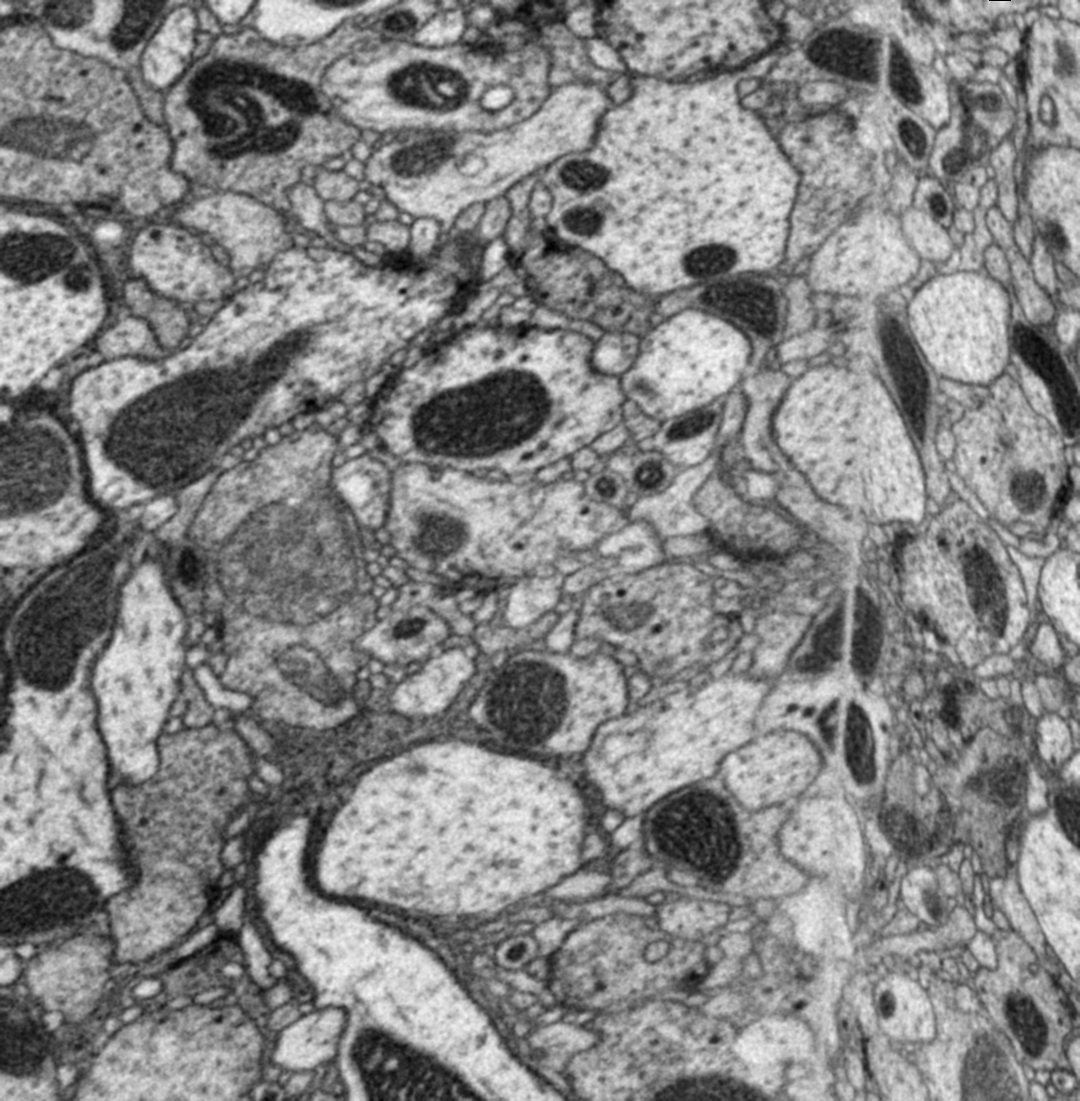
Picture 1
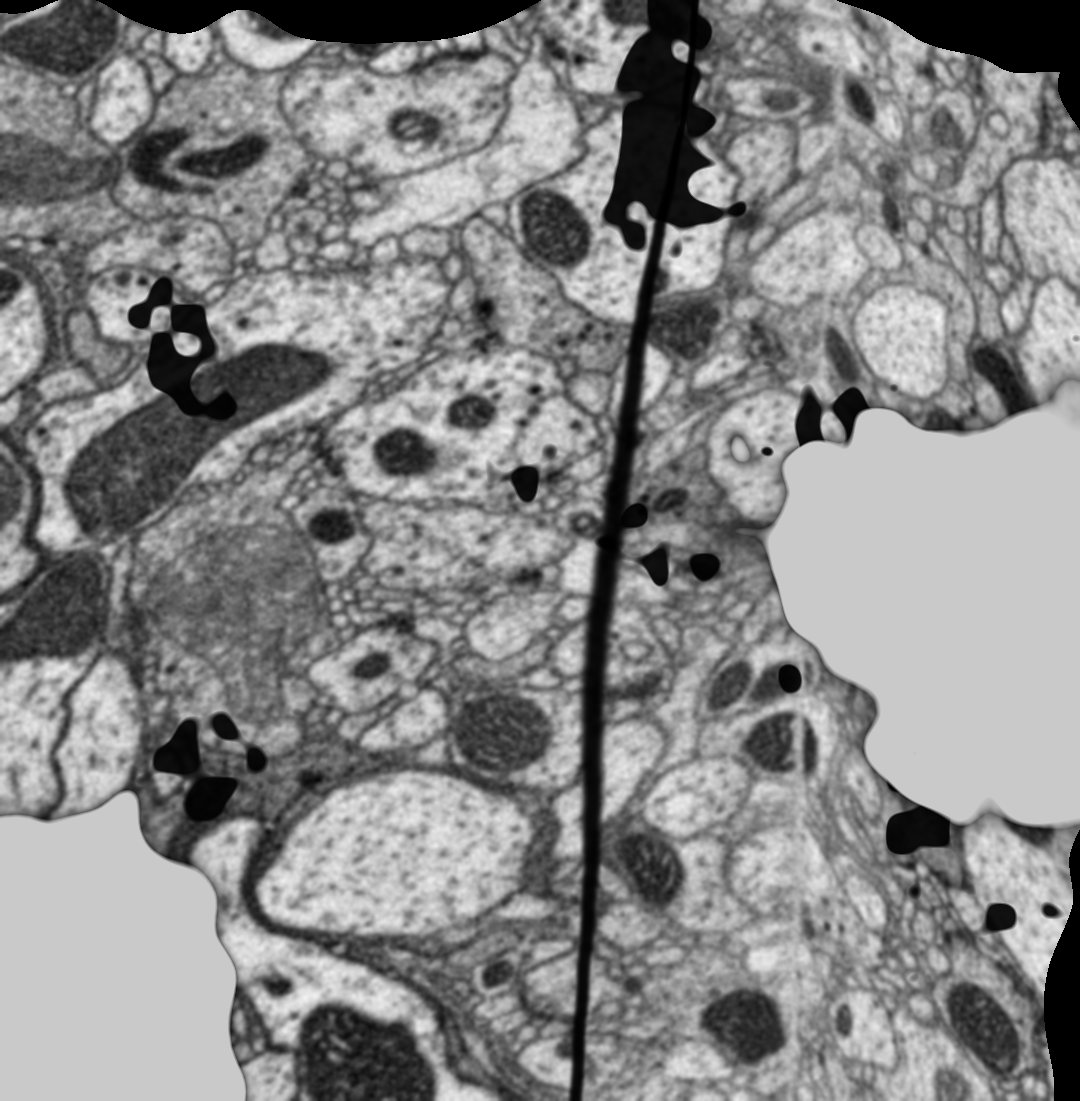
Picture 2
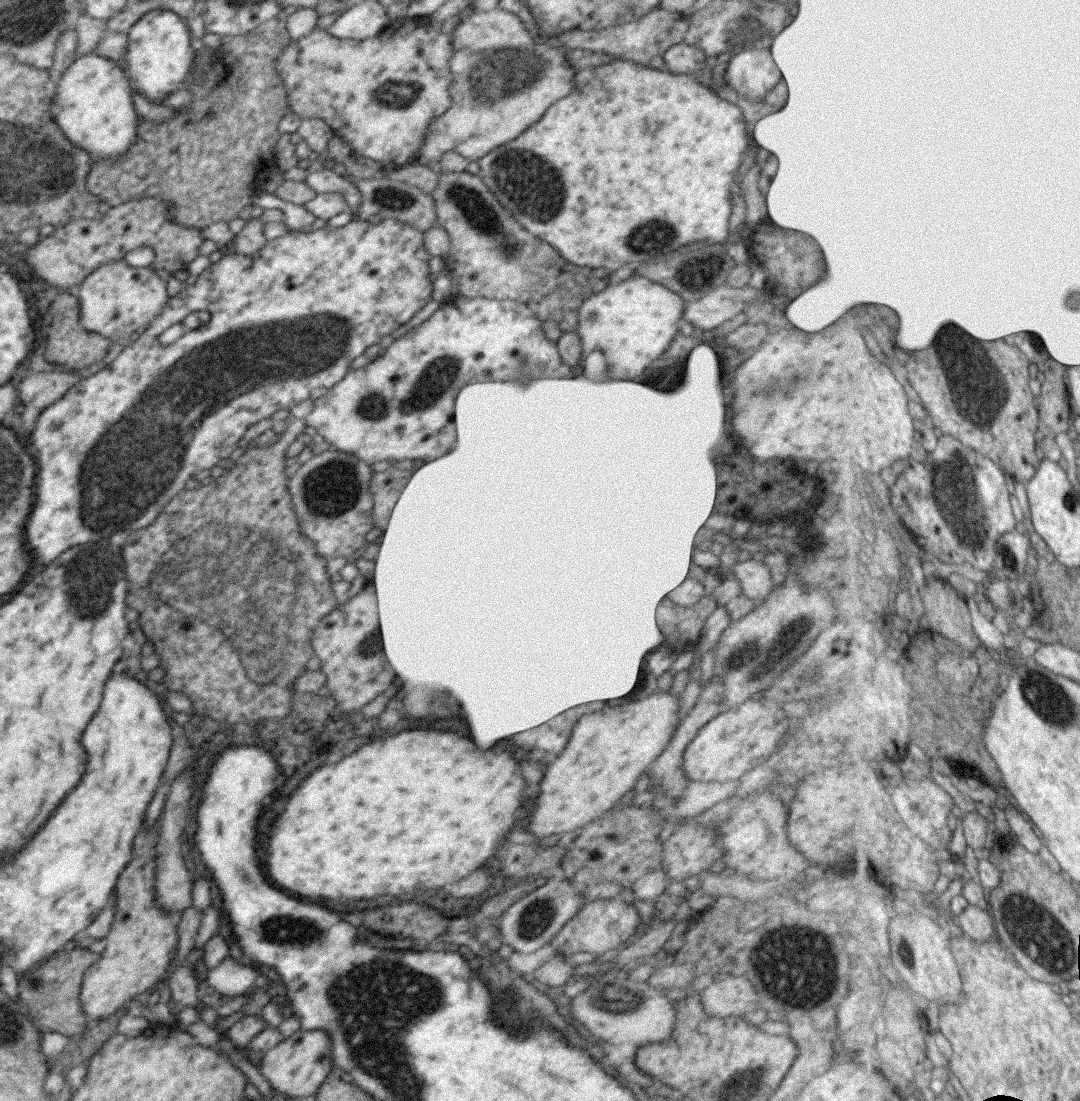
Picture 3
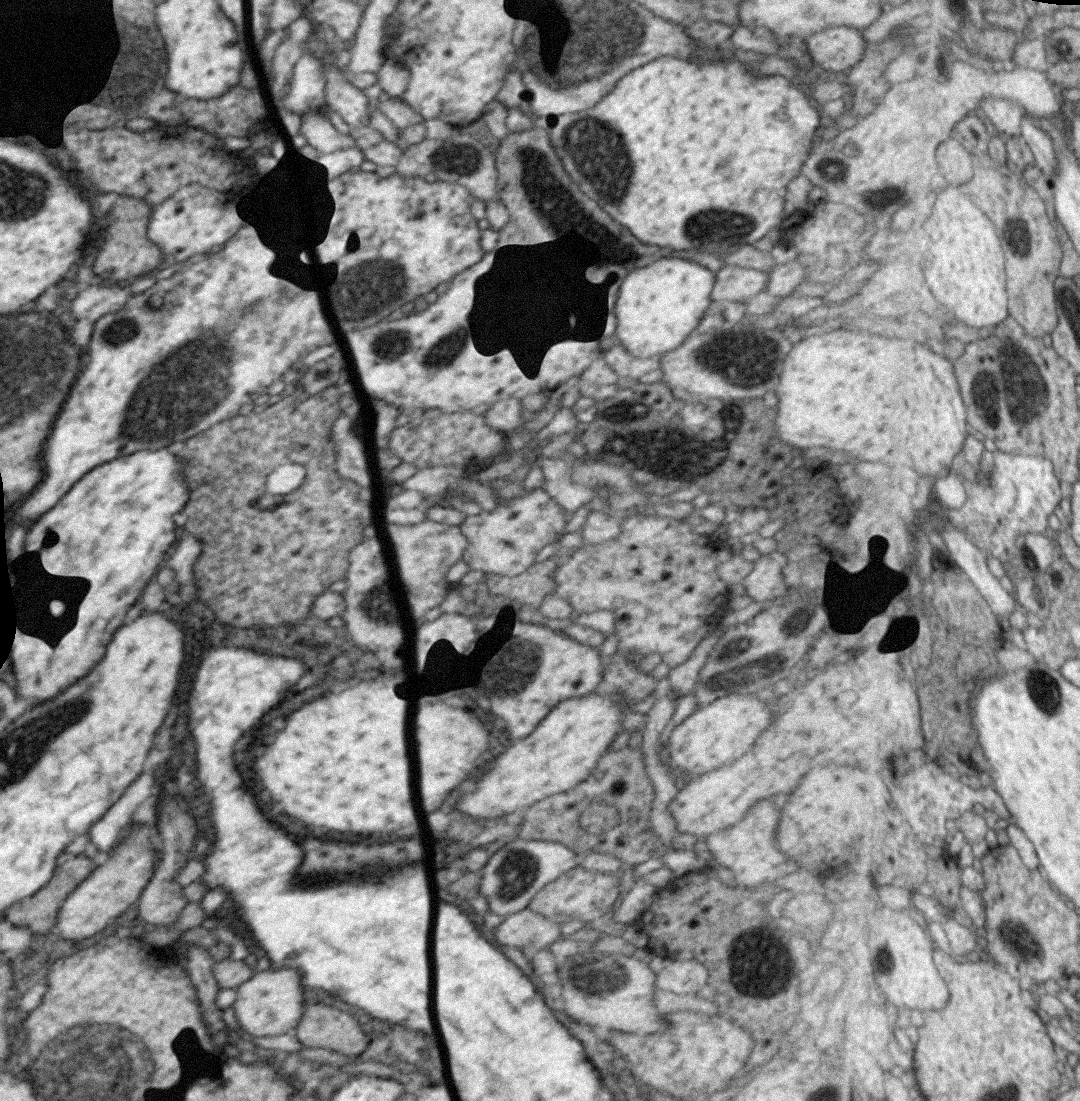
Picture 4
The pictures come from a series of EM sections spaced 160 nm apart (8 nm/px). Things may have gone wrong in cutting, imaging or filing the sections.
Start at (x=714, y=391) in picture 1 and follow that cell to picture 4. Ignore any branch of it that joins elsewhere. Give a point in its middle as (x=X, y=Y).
(x=658, y=307)

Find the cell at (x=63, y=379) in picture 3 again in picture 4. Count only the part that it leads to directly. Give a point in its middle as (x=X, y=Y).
(x=93, y=302)

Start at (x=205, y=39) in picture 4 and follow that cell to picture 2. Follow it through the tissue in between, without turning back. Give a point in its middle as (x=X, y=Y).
(x=123, y=101)

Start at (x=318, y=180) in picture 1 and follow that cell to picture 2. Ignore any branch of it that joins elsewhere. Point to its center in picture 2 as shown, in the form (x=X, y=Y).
(x=308, y=221)

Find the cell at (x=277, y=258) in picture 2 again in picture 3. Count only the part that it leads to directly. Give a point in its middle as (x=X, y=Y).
(x=250, y=239)

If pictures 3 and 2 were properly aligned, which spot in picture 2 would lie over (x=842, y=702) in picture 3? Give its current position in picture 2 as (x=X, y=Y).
(x=783, y=775)

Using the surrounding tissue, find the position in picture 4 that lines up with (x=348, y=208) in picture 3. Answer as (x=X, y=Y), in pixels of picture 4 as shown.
(x=421, y=150)

